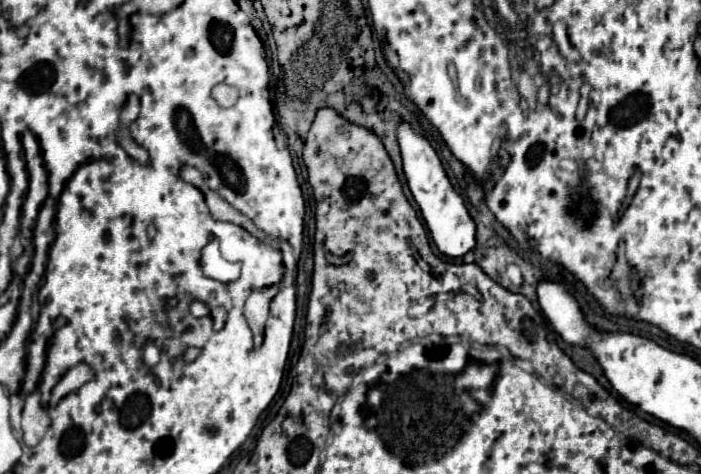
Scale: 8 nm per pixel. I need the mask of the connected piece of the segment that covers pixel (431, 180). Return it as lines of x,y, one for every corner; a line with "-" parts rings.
404,121
398,127
398,143
400,143
400,153
402,153
402,161
404,161
404,173
408,179
408,187
414,195
414,201
420,207
420,213
430,229
430,235
432,235
436,247
444,255
462,257
476,243
476,225
466,209
464,199
452,189
452,185
442,169
442,163
440,163
436,151
432,149
432,145
428,143
428,139
424,139
422,135
416,135
412,131
412,127

